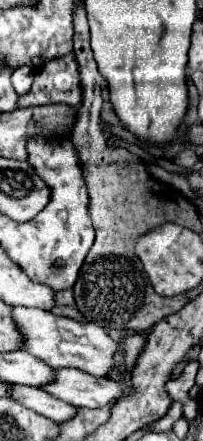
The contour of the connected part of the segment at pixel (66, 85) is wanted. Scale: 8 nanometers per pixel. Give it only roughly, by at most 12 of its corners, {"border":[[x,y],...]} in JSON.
{"border":[[75,54],[49,60],[19,108],[81,106]]}

